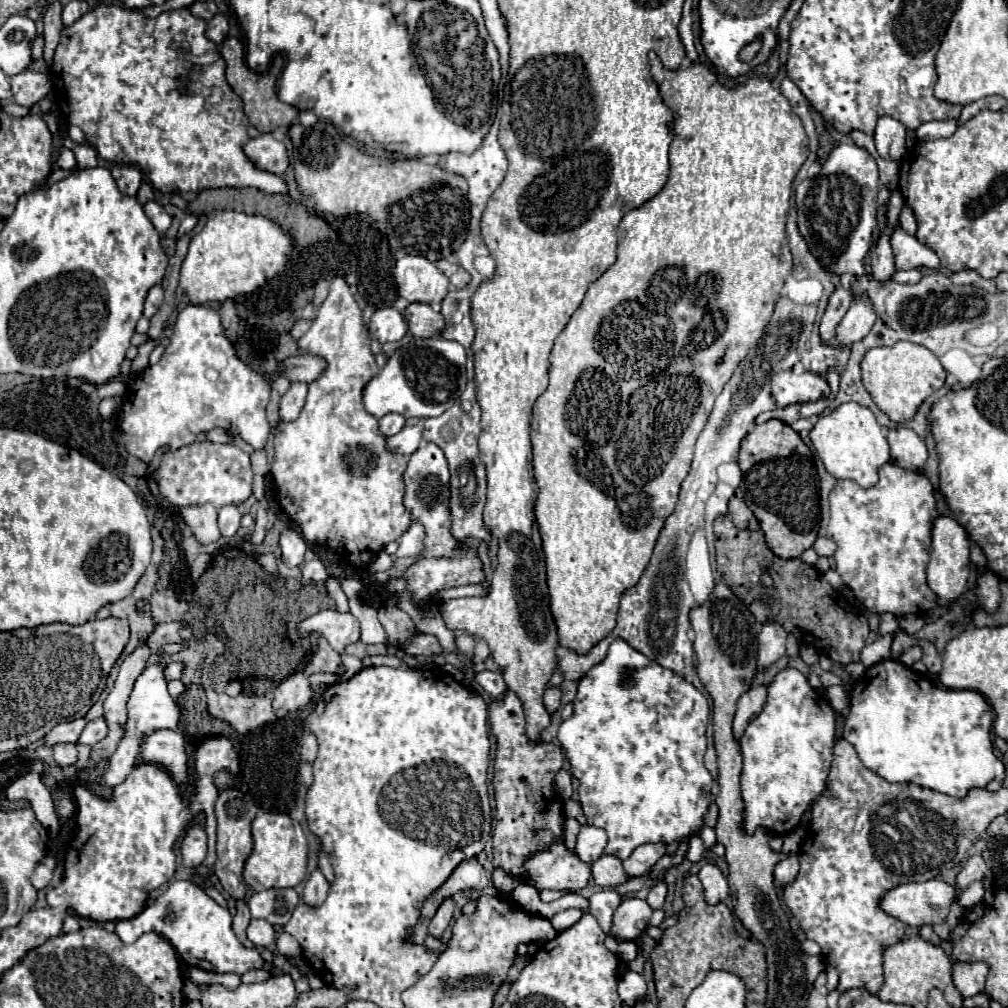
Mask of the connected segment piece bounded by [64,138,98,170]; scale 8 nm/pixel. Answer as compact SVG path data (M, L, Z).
M66 138L66 140L64 140L64 146L74 152L80 170L82 170L82 168L94 168L94 166L98 166L96 150L94 150L88 142L82 142L82 144L80 144L80 142L74 142L74 140Z

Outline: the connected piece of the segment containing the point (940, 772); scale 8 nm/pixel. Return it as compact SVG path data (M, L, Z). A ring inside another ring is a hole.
M882 660L874 666L870 666L864 676L856 682L852 694L850 694L850 714L846 718L846 726L844 726L844 738L856 748L858 752L858 758L862 760L862 764L876 772L878 776L882 776L884 780L888 782L914 782L918 786L924 786L924 788L930 788L930 790L936 790L936 792L942 792L942 794L948 794L948 796L966 796L966 792L970 788L982 788L986 786L990 780L998 780L1002 782L1004 780L1004 764L994 756L994 748L992 748L992 738L990 738L990 730L992 730L992 720L994 720L994 714L992 714L992 708L986 704L984 696L980 692L974 692L974 690L944 690L944 688L936 688L928 678L924 678L922 674L914 672L912 668L906 668L902 662L898 660Z

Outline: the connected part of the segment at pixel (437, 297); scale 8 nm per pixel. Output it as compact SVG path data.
M404 256L394 268L398 294L408 302L440 304L450 292L450 280L424 256Z

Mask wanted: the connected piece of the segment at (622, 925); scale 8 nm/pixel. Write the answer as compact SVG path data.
M626 898L614 912L610 936L616 940L636 940L648 928L652 908L646 900Z

